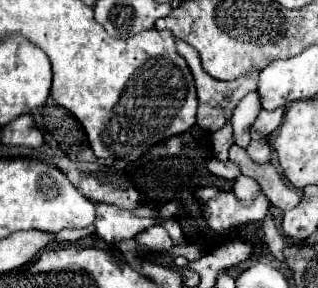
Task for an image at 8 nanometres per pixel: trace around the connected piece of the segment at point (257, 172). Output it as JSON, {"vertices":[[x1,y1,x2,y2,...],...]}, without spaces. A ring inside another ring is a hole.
{"vertices":[[233,145,229,149,229,157,231,161,237,161,237,165,241,167,241,173,255,179,261,187,261,191,265,193,265,197,269,199,269,203,273,203,275,207,283,209,283,211,289,211,291,207,297,207,301,197,299,197,299,191,295,191,293,187,289,187,281,175,277,173,277,169,273,165,257,165,253,163,245,149,239,147,239,145]]}

